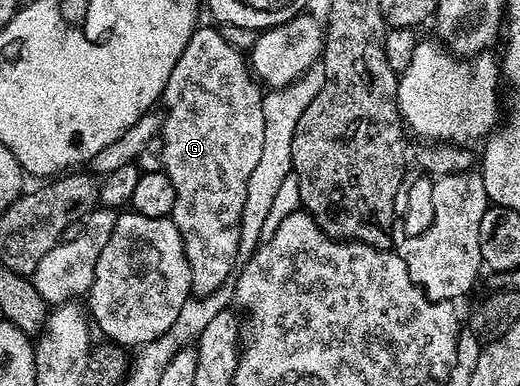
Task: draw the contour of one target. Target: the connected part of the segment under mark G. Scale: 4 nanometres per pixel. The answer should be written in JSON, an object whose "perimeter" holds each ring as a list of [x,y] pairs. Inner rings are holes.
{"perimeter":[[[202,25],[191,34],[177,64],[169,72],[161,99],[162,105],[167,105],[167,111],[161,114],[162,171],[169,176],[169,180],[173,180],[175,193],[169,217],[183,233],[185,256],[191,273],[191,292],[195,296],[208,294],[226,285],[240,261],[245,188],[249,188],[249,176],[253,176],[253,168],[257,168],[257,160],[265,144],[264,91],[251,73],[244,53],[227,42],[218,27],[212,27]]]}

